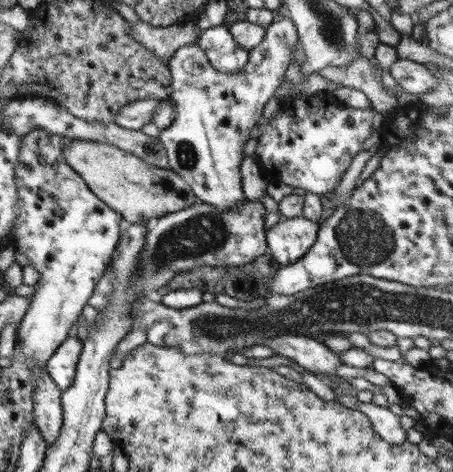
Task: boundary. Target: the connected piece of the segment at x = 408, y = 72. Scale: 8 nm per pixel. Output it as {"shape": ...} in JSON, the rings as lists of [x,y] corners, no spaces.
{"shape":[[[397,59],[388,69],[399,90],[414,95],[434,89],[437,79],[426,67],[408,59]]]}

